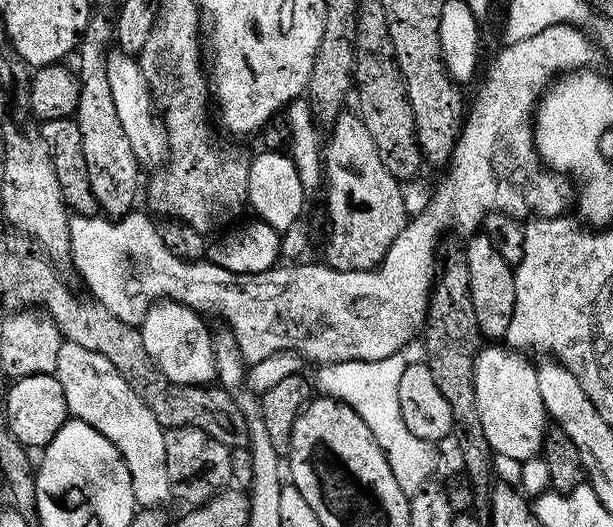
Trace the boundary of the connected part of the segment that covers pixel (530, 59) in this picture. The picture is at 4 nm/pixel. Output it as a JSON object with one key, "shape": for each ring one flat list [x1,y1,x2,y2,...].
{"shape":[[573,24,557,25,548,27,529,39,502,46,503,50,492,59,491,66,487,69,487,78,475,97,475,103,472,107,470,104,466,114,459,142,455,145,455,154,449,162,451,174,436,187,431,202,416,217,414,214,408,220,397,239,393,239,385,259,373,269,337,271,325,263,283,263,260,273,234,273,225,271,225,267,215,265,209,259,183,261,173,255,169,247,165,247,156,222,151,222,140,211,132,211,124,217,114,219,106,215,72,216,69,227,70,264,75,264,83,276,88,289,86,292,109,311,113,311,121,323,142,326,148,309,156,301,164,299,188,305,203,315,219,312,227,320,226,328,234,335,243,360,247,363,269,359,269,355,288,351,298,351,308,362,315,361,319,365,328,365,331,361,385,359,400,352,404,348,402,345,424,327,427,306,437,280,435,248,439,245,439,236,446,229,456,229,459,233,471,235,484,224,488,213,498,211,518,219,527,219,532,215,557,217,566,210,563,208,570,201,572,204,572,182,566,176,547,168,535,149,533,114,539,98,552,84,556,74,560,71,579,71,590,66,587,64,597,54,597,45,583,31]]}

